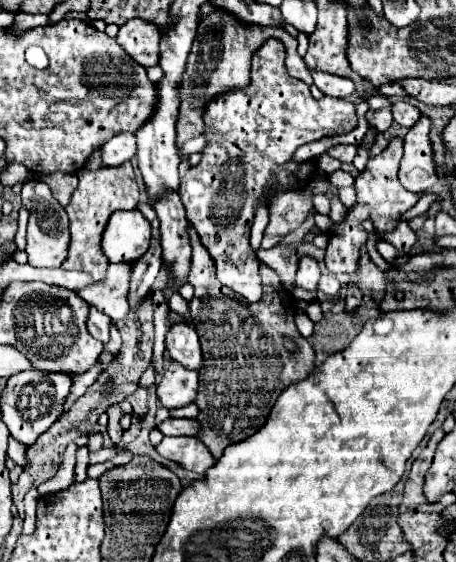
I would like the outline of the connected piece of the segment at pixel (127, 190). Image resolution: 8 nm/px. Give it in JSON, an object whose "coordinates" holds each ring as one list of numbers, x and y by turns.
{"coordinates":[[130,162,120,166,104,166,98,170,82,170,78,188,72,194,70,204,66,206,66,214,70,218,70,246,68,256,62,262,66,270,84,270,90,272,92,278,98,282,102,280,108,260,100,248,102,228,110,218,110,212,116,210,132,210,138,204,138,186,134,178,134,168]]}

